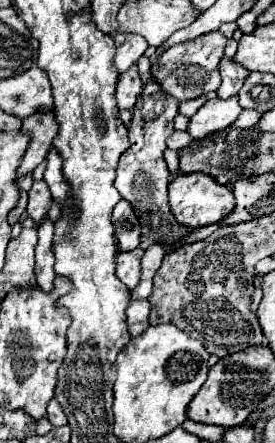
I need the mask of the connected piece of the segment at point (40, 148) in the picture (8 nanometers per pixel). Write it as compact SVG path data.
M33 113L31 117L23 119L21 133L29 135L29 145L23 155L23 161L17 171L17 179L31 173L47 155L53 137L57 135L57 121L53 113Z

